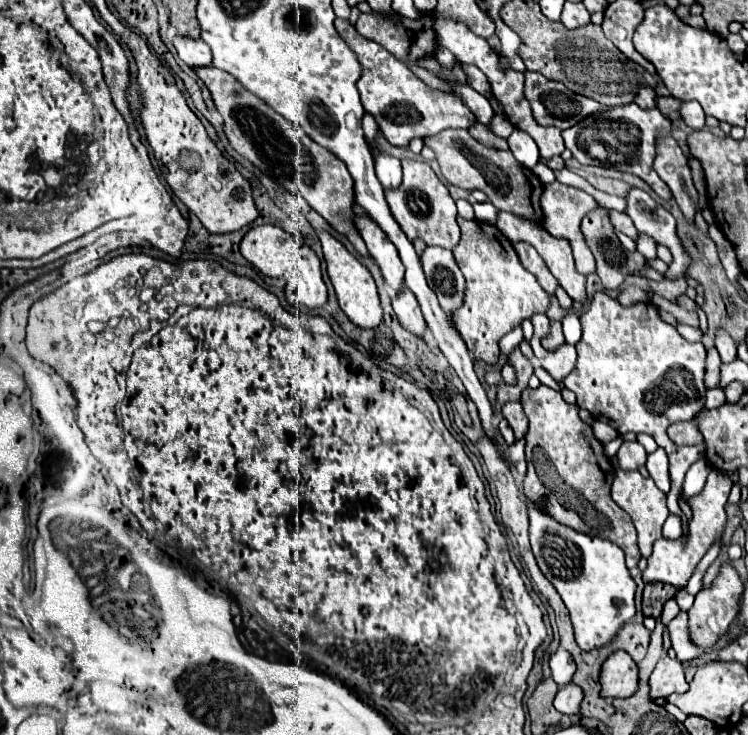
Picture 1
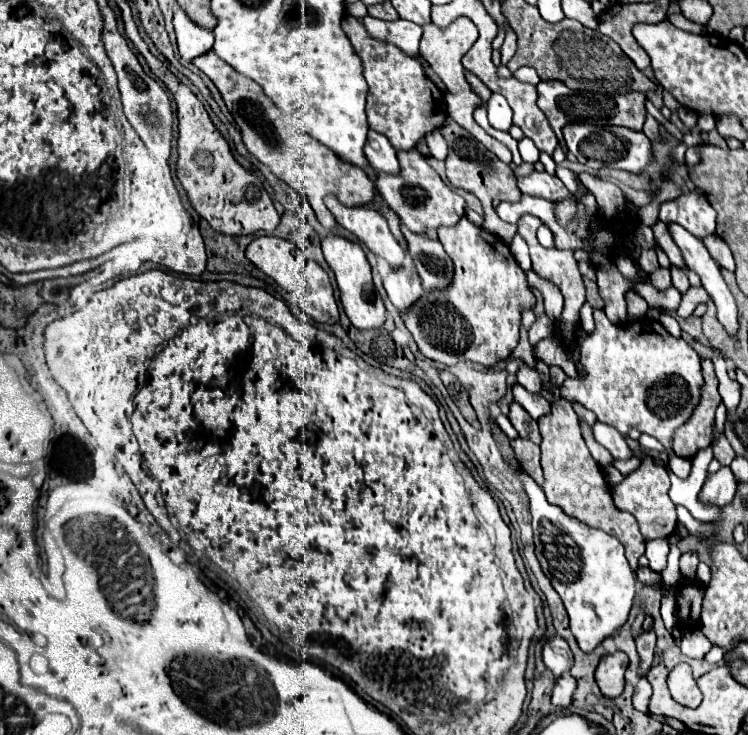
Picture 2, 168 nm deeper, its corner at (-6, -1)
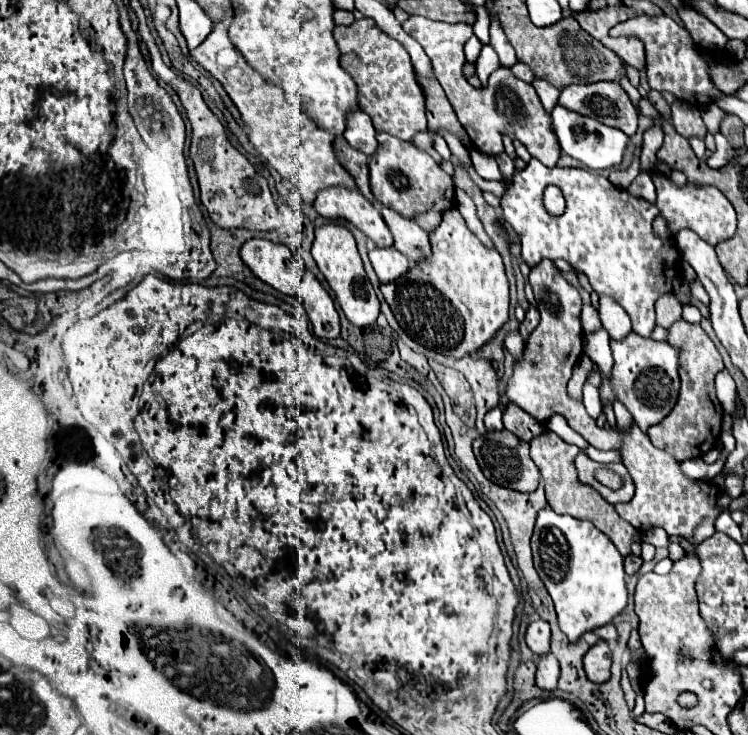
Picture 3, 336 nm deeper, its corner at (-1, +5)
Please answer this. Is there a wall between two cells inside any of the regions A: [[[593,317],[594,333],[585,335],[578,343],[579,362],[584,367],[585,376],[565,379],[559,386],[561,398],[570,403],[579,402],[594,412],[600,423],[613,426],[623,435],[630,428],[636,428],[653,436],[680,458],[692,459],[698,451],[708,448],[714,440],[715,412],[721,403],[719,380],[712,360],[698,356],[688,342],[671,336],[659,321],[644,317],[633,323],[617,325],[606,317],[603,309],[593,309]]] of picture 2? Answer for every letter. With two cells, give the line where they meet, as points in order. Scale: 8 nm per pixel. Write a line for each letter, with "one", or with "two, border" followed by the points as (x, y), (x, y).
A: two, border (701, 358), (703, 382), (699, 401), (688, 418), (672, 433), (670, 449)

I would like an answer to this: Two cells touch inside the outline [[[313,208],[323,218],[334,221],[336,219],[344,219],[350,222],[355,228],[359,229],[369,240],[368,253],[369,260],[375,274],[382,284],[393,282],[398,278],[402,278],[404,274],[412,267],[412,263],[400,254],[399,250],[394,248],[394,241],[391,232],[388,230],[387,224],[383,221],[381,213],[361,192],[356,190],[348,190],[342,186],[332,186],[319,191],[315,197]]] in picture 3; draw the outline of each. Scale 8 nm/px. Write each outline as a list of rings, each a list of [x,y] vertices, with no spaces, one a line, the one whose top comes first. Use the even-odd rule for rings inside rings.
[[[332,186],[319,191],[313,208],[323,218],[334,221],[344,219],[359,229],[373,246],[394,247],[394,241],[381,213],[361,192],[342,186]]]
[[[368,242],[369,260],[375,274],[382,284],[393,282],[398,278],[402,278],[404,274],[412,267],[412,263],[400,254],[396,248],[378,248],[373,246],[372,242]]]

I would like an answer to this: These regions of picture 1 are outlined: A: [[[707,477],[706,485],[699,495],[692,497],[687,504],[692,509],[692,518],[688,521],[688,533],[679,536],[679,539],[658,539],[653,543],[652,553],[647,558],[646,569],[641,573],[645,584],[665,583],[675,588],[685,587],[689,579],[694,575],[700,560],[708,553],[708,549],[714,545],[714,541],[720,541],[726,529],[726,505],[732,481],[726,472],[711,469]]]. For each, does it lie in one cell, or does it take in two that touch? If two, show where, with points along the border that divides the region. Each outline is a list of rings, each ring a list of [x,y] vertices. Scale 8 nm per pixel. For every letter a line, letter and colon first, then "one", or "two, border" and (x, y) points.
A: one

